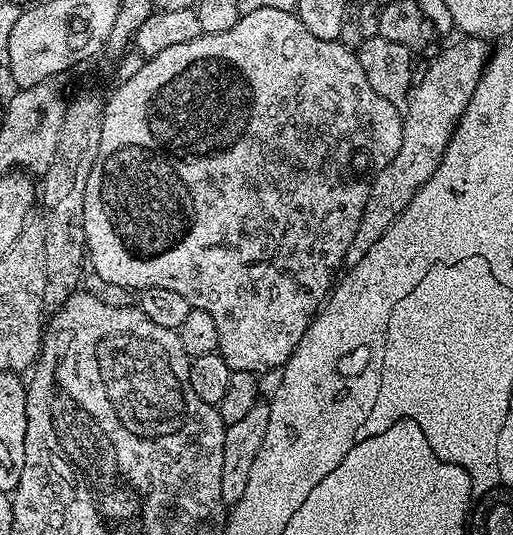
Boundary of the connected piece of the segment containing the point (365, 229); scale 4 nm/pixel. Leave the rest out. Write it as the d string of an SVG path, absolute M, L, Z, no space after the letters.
M476 36L458 37L458 42L450 46L442 45L437 53L428 59L429 67L425 75L416 79L413 92L409 96L409 104L404 107L403 144L399 144L399 152L395 152L395 160L384 163L381 170L371 178L367 204L363 208L363 220L359 220L359 228L355 228L355 240L351 248L347 248L347 256L343 263L346 271L355 268L367 251L395 224L395 220L411 204L411 200L431 176L445 155L447 144L453 138L453 130L457 121L463 116L467 104L471 104L471 96L475 96L475 88L483 76L485 67L489 65L491 46L484 38Z

